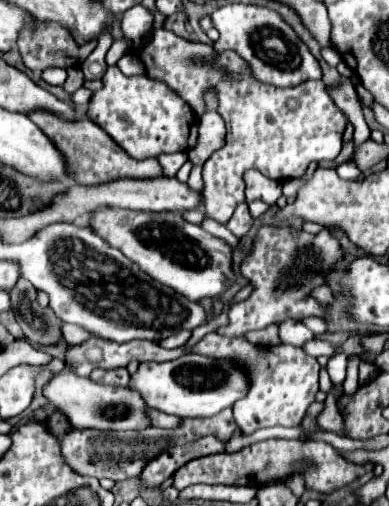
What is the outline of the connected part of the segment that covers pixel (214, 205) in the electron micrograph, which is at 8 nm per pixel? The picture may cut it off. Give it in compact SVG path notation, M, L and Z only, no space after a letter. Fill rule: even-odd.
M156 28L152 32L144 48L140 48L138 58L144 64L146 74L150 78L160 78L168 86L172 86L176 94L180 94L180 98L184 98L192 106L194 114L198 116L204 114L204 108L206 108L206 100L204 100L206 90L216 92L216 98L218 98L216 110L220 110L220 116L226 122L228 134L226 134L226 144L220 150L216 150L216 154L212 154L204 164L204 196L206 196L206 214L210 214L210 218L214 218L220 224L228 222L236 204L244 198L244 172L246 170L256 168L272 180L300 178L312 160L332 162L342 150L342 134L348 124L348 116L326 94L322 80L308 80L294 88L276 88L266 82L256 82L256 78L252 78L252 70L248 70L248 66L244 66L244 60L232 54L232 50L216 54L212 44L180 38L178 34L166 28ZM288 98L298 98L302 106L294 112L288 110L286 108Z

